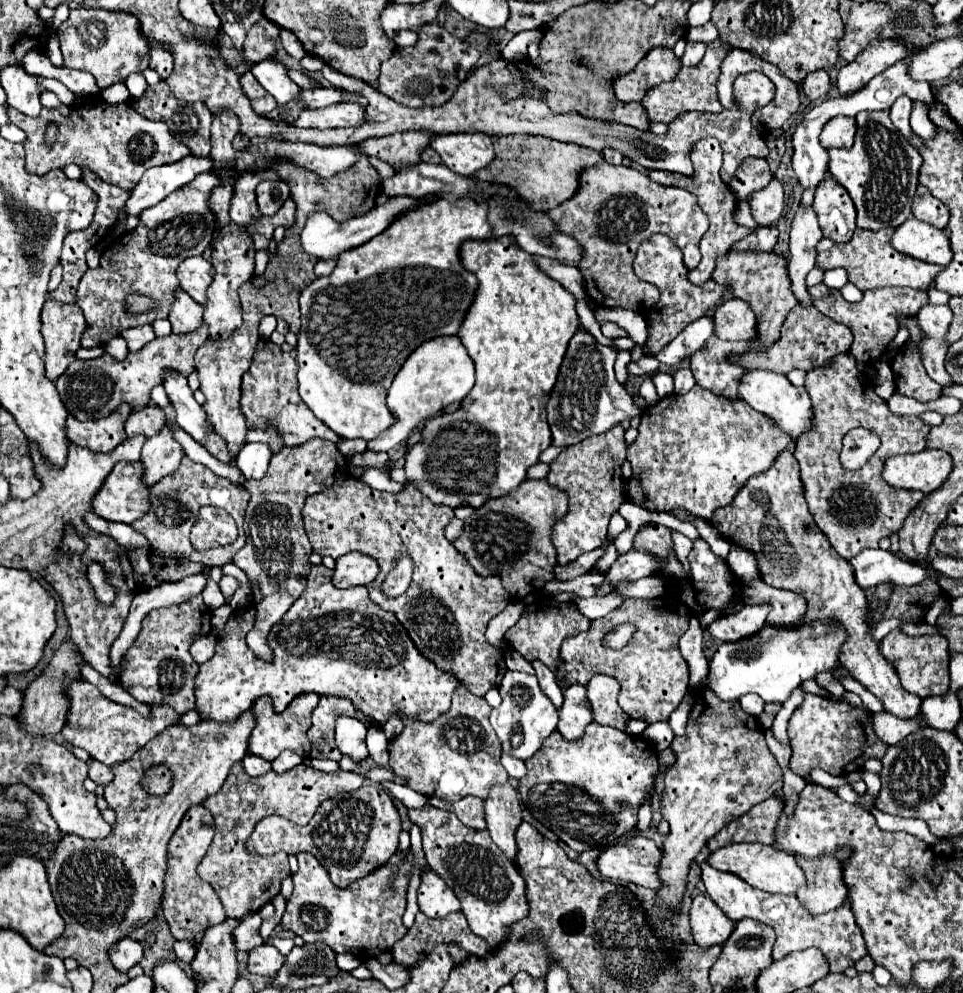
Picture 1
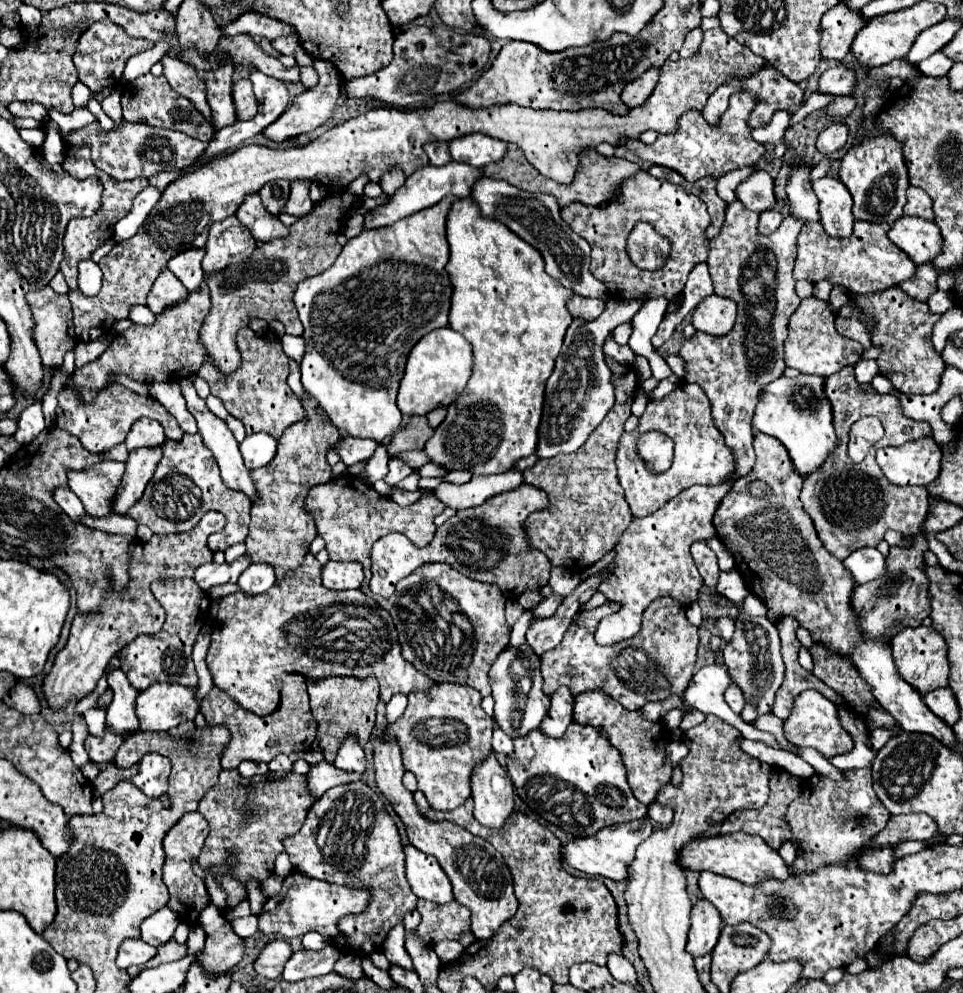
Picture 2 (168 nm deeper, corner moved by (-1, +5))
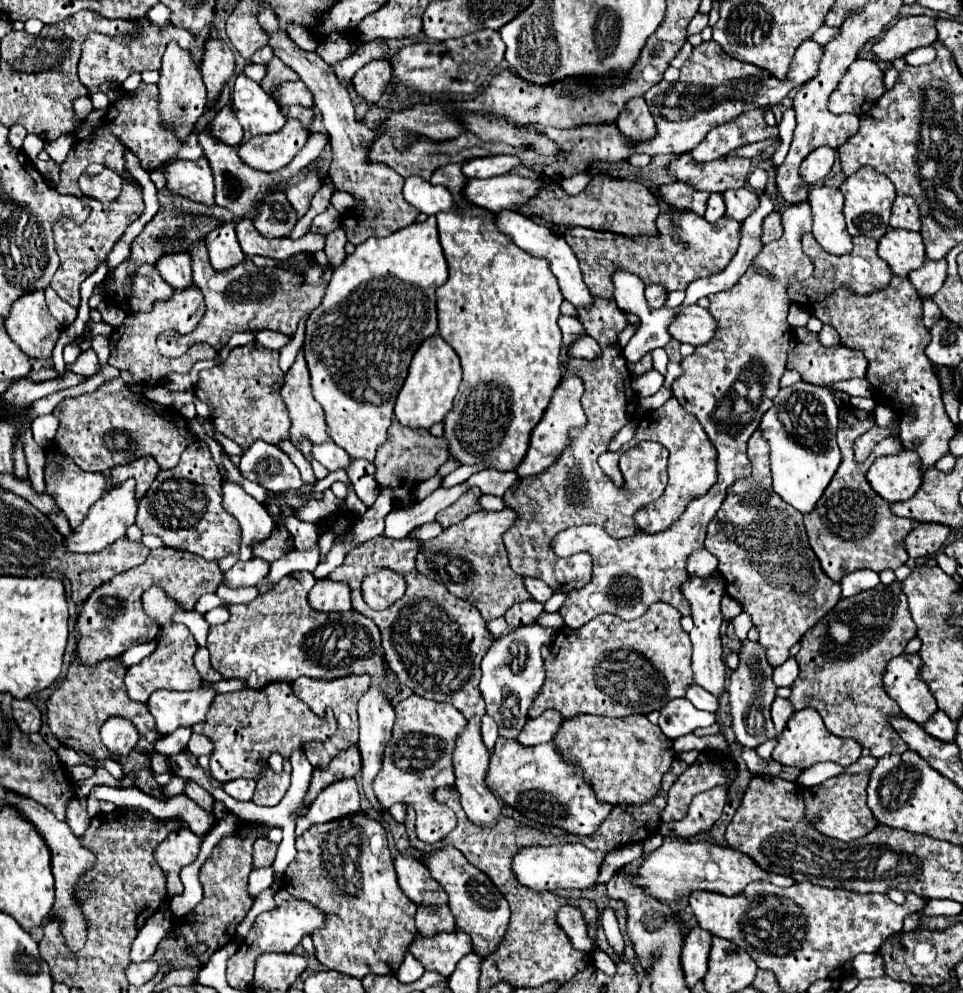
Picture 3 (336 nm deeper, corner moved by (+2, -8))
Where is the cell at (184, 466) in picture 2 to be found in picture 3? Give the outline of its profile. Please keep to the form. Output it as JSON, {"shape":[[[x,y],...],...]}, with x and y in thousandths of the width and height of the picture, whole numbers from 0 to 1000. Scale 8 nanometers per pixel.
{"shape":[[[204,443],[199,447],[195,447],[195,451],[191,453],[187,467],[179,473],[166,473],[162,483],[158,485],[158,489],[154,491],[154,495],[150,497],[150,502],[143,504],[143,520],[141,520],[141,530],[150,536],[150,538],[160,538],[164,540],[172,550],[183,552],[183,554],[193,554],[199,558],[206,558],[214,564],[228,564],[237,558],[247,558],[249,552],[249,528],[245,526],[245,522],[241,522],[241,518],[237,518],[231,512],[231,479],[218,459],[218,453],[212,445]]]}

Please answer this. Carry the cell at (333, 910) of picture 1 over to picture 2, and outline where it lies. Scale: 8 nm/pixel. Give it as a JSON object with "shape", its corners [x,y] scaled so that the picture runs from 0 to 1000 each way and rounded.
{"shape":[[[302,879],[300,883],[296,883],[292,897],[286,903],[277,905],[277,909],[273,911],[273,919],[269,921],[269,940],[271,944],[292,942],[296,946],[304,946],[321,938],[331,938],[335,944],[348,944],[348,948],[352,948],[356,946],[356,942],[348,936],[350,927],[356,921],[377,917],[381,913],[381,907],[383,899],[379,895],[362,895],[331,885],[321,885],[313,879]]]}

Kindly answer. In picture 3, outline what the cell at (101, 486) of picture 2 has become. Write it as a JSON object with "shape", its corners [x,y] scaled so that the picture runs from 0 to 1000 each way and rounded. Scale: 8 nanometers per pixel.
{"shape":[[[75,461],[48,465],[48,493],[54,497],[62,514],[71,520],[73,530],[79,534],[87,518],[110,495],[112,481],[104,475],[83,473]]]}

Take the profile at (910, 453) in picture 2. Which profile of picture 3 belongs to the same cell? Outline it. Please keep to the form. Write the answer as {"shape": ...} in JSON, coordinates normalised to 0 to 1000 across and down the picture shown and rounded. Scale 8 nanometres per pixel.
{"shape":[[[947,453],[916,459],[903,469],[899,481],[918,504],[943,504],[955,491],[955,459]]]}

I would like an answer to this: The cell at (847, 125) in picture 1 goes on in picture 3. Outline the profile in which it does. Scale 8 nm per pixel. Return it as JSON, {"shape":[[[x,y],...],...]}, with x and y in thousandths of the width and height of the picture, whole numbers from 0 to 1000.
{"shape":[[[852,147],[845,153],[837,157],[837,161],[831,167],[831,175],[837,181],[837,185],[843,185],[847,181],[854,181],[866,165],[866,151],[860,147]]]}

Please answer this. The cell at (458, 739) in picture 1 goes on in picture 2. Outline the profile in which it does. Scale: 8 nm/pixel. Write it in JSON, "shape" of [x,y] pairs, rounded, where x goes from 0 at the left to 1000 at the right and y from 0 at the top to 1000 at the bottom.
{"shape":[[[454,688],[443,696],[427,696],[425,710],[421,718],[404,730],[404,738],[414,746],[418,772],[433,782],[435,795],[441,799],[443,809],[452,817],[470,817],[483,809],[489,799],[487,780],[491,770],[495,770],[506,758],[510,756],[510,722],[499,714],[499,702],[493,694],[485,690],[470,690],[470,688]]]}

